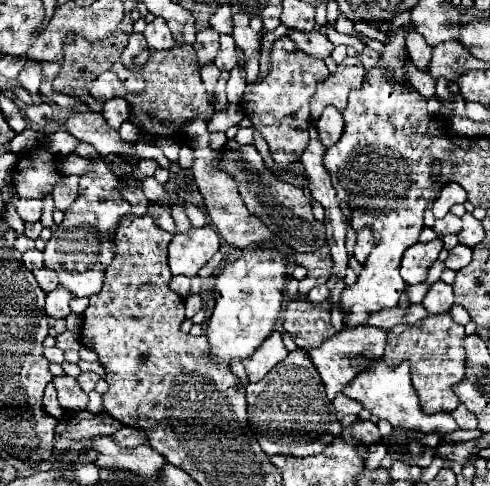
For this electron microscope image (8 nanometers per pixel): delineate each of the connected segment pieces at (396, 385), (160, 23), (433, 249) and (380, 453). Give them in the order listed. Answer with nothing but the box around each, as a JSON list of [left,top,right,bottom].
[[344,362,458,440],[144,18,174,50],[400,238,442,284],[366,444,386,470]]

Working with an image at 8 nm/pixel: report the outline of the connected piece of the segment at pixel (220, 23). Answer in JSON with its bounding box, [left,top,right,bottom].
[210,4,234,34]

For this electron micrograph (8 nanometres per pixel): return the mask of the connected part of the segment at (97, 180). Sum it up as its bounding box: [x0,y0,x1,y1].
[44,158,130,296]

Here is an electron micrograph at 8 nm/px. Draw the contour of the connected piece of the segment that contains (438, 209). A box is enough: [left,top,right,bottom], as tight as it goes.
[434,184,466,218]

